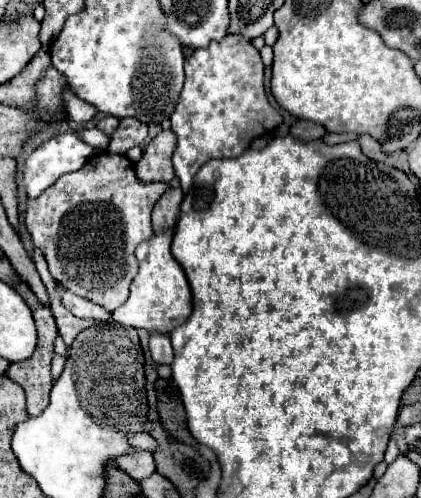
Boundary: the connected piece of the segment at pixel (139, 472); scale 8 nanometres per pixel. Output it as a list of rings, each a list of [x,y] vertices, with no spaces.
[[[136,451],[132,455],[124,455],[118,457],[114,461],[120,469],[124,469],[132,479],[142,481],[144,477],[150,477],[156,471],[156,463],[154,463],[154,455],[150,451]]]

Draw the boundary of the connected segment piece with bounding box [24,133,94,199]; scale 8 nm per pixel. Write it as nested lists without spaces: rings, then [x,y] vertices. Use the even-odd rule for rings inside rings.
[[[76,133],[58,135],[42,143],[28,159],[24,169],[24,185],[30,199],[36,199],[42,189],[54,185],[62,175],[78,171],[94,153]]]

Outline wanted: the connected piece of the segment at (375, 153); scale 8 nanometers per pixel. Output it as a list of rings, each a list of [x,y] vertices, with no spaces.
[[[360,135],[358,143],[360,143],[362,153],[364,153],[366,157],[370,157],[370,159],[374,159],[374,161],[386,161],[386,159],[388,159],[388,153],[382,151],[380,141],[376,141],[376,139],[368,137],[368,135]]]

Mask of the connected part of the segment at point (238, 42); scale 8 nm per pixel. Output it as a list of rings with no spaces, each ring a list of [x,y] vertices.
[[[226,35],[204,49],[196,49],[184,63],[186,83],[178,105],[170,115],[172,131],[178,135],[174,171],[182,189],[192,187],[196,171],[210,159],[240,157],[254,137],[274,131],[282,115],[268,103],[264,93],[264,65],[258,49],[240,35]]]

